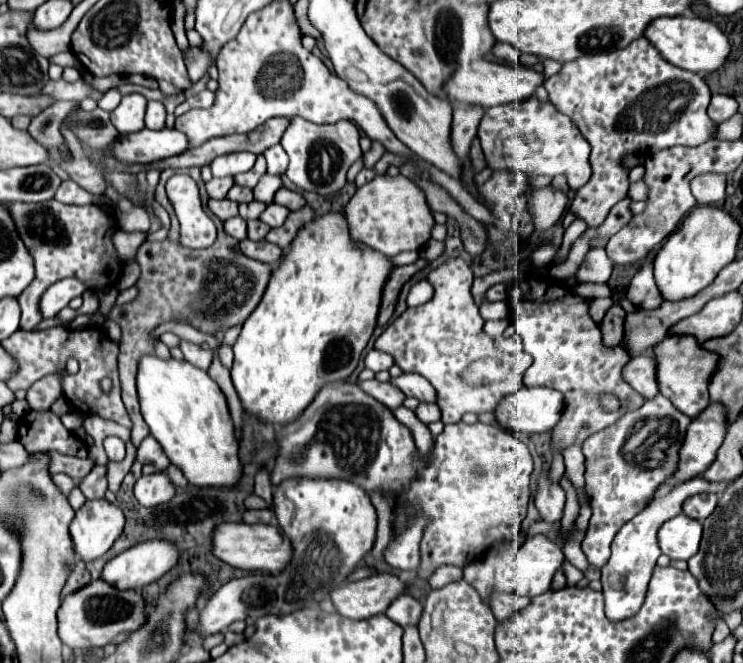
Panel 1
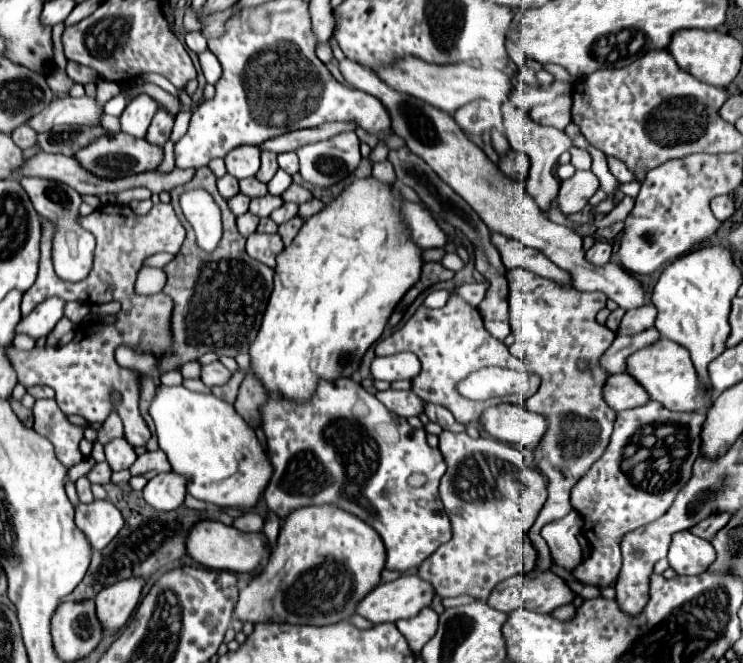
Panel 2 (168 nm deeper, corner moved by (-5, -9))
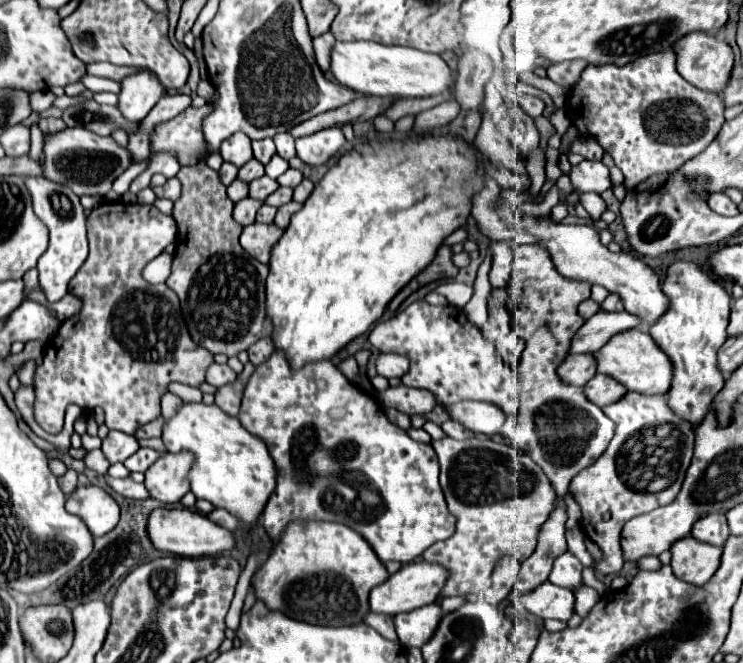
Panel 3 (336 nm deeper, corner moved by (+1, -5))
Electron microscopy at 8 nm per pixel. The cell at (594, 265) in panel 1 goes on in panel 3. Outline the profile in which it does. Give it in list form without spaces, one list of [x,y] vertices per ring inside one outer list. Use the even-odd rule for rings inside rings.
[[[666,49],[664,53],[652,53],[632,61],[624,67],[618,65],[588,65],[582,73],[578,87],[568,99],[568,115],[572,123],[592,137],[614,157],[614,163],[624,173],[624,187],[630,189],[654,175],[674,173],[688,159],[702,153],[718,135],[724,123],[724,101],[716,93],[696,89],[676,71],[676,53]]]

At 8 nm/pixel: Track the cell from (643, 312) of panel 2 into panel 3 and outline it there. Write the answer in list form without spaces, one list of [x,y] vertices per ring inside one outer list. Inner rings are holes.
[[[600,309],[572,337],[568,355],[592,353],[594,349],[600,349],[600,345],[604,345],[608,337],[620,333],[622,329],[632,329],[632,327],[640,327],[640,321],[636,321],[636,317],[632,317],[630,313]]]

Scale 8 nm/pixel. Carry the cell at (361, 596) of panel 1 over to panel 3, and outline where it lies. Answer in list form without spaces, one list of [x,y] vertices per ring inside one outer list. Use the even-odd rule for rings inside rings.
[[[424,559],[420,561],[412,561],[408,565],[404,565],[398,573],[390,575],[388,581],[384,581],[382,585],[374,587],[370,593],[370,607],[376,613],[388,613],[388,615],[398,615],[398,613],[406,613],[424,605],[430,605],[438,599],[444,583],[448,581],[450,573],[444,565],[438,563],[428,563]]]

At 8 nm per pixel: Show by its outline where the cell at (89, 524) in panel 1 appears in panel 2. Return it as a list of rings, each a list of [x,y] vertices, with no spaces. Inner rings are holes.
[[[96,499],[76,507],[76,527],[86,535],[94,551],[102,551],[124,527],[124,517],[110,501]]]

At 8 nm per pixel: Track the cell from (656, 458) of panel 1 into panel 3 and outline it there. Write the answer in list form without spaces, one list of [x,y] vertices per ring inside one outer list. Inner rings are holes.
[[[628,391],[620,401],[602,407],[602,411],[616,423],[616,435],[594,463],[572,479],[570,491],[582,509],[580,525],[584,533],[604,551],[604,559],[594,569],[604,575],[616,575],[624,565],[620,547],[624,523],[672,503],[680,493],[692,459],[694,427],[668,409],[664,395]]]

